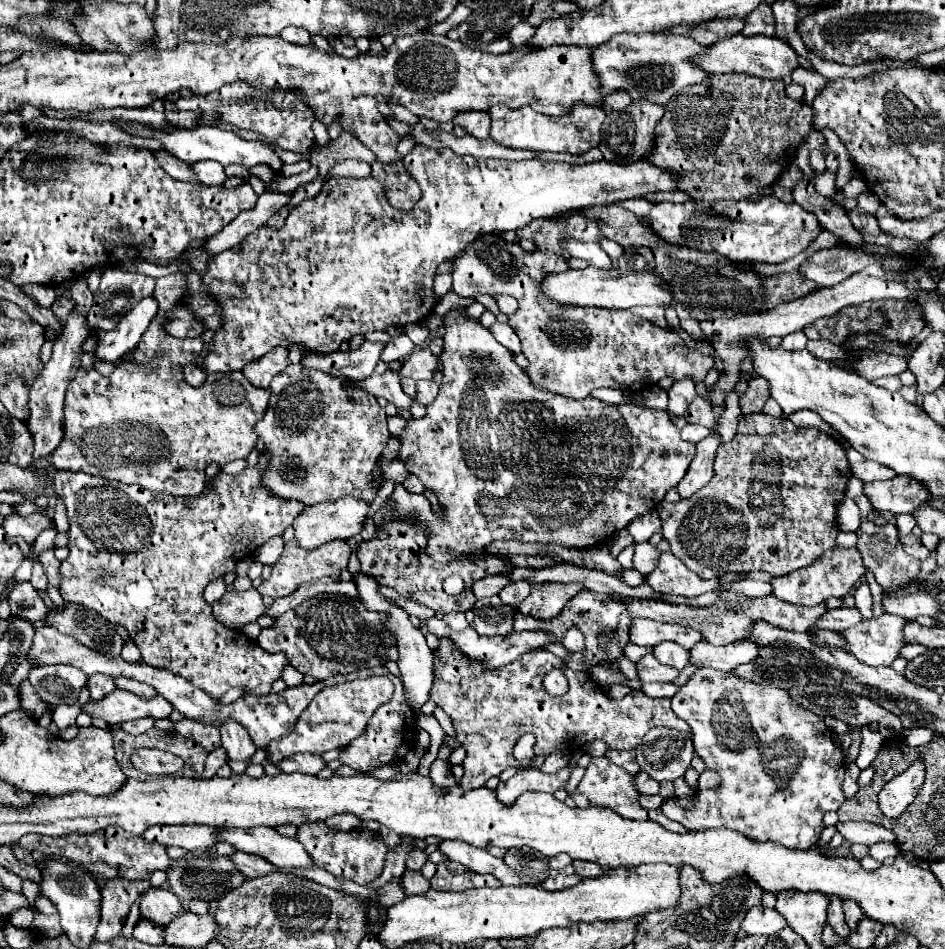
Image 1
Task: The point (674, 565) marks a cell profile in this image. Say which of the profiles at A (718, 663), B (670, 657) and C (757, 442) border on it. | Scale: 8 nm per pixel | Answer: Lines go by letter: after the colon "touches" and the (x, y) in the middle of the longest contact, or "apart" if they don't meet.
A: apart
B: apart
C: touches (690, 569)

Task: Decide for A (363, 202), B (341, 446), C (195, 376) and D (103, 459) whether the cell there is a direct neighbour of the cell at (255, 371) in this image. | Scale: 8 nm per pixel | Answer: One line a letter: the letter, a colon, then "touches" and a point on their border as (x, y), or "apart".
A: touches (264, 354)
B: touches (277, 375)
C: apart
D: touches (252, 383)

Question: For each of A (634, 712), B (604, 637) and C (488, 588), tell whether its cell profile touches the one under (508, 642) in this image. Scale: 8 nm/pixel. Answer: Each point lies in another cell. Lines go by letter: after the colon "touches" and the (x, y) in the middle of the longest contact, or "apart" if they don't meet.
A: touches (480, 662)
B: touches (536, 630)
C: apart

